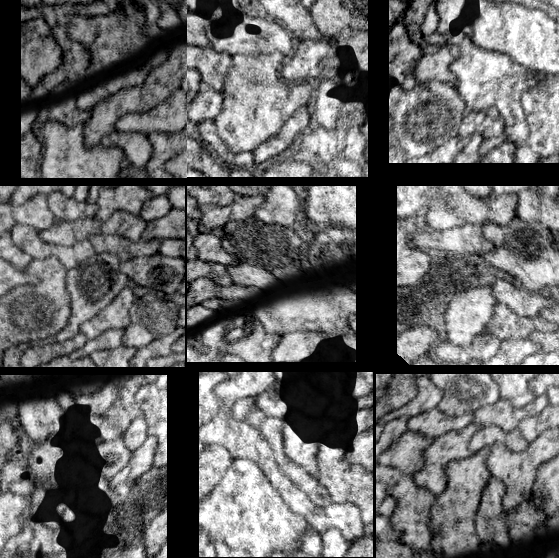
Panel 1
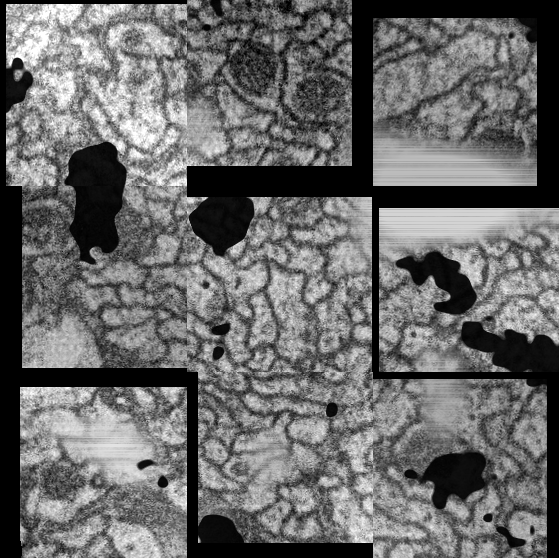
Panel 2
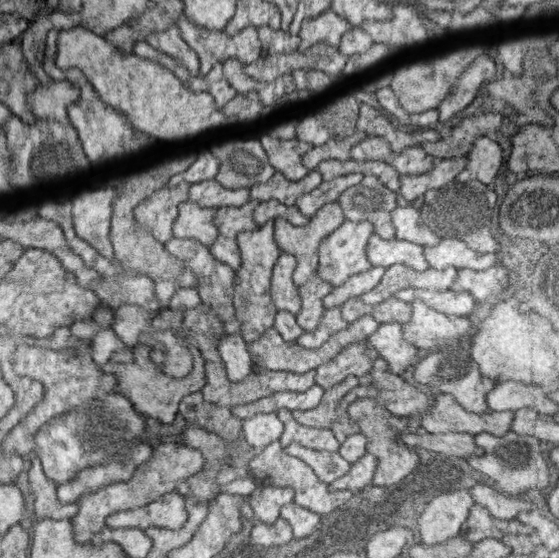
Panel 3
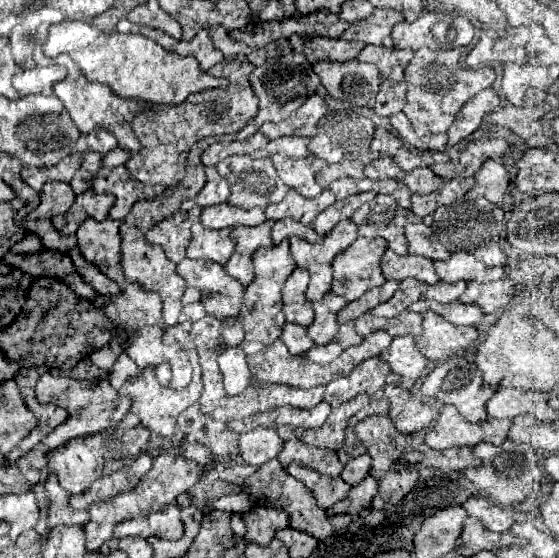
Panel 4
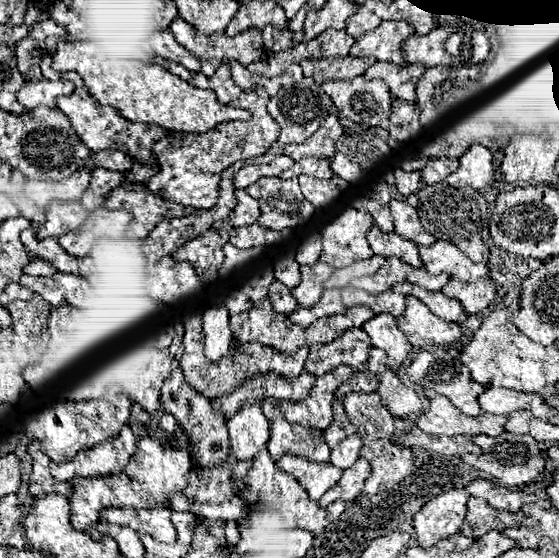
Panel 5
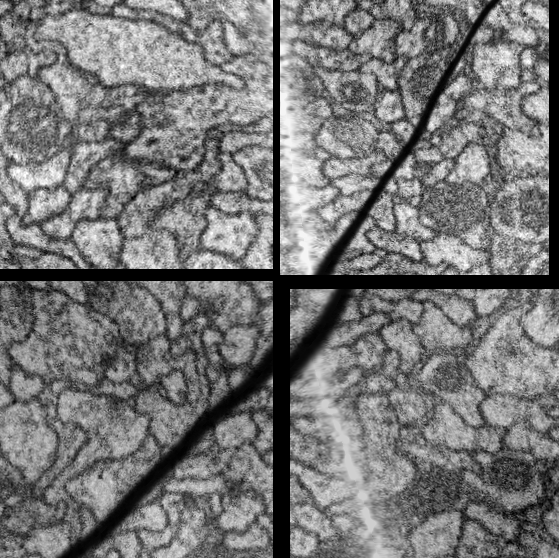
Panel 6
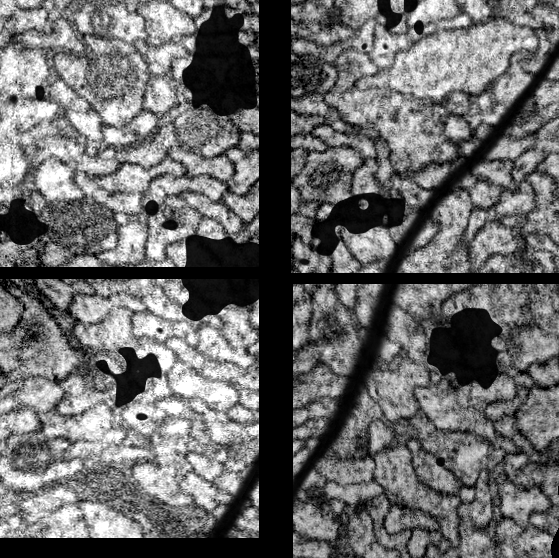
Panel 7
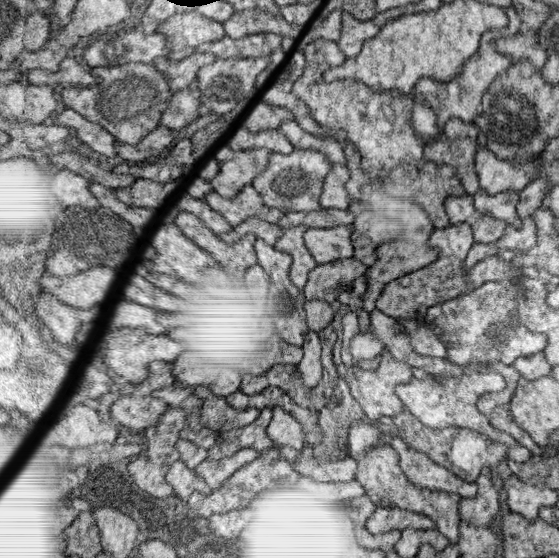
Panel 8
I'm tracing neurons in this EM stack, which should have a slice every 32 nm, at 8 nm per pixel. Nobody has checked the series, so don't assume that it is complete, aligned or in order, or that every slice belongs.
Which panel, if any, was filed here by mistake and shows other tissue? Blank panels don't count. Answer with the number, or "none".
none

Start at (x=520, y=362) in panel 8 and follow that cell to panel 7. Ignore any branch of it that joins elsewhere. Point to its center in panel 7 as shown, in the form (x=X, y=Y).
(x=548, y=375)

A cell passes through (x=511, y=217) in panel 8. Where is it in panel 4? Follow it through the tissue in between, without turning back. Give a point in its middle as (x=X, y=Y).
(x=56, y=198)

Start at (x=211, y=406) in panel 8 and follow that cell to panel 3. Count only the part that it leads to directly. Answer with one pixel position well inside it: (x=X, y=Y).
(x=321, y=416)

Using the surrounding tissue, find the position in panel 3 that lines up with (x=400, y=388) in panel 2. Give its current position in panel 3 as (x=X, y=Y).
(x=137, y=359)

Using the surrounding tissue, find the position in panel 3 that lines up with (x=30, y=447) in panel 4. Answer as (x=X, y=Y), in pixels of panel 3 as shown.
(x=10, y=429)

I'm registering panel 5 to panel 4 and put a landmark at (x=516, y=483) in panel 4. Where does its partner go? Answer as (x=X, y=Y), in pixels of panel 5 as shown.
(x=521, y=468)

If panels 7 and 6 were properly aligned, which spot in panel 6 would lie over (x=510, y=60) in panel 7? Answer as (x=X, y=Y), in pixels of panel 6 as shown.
(x=65, y=51)

